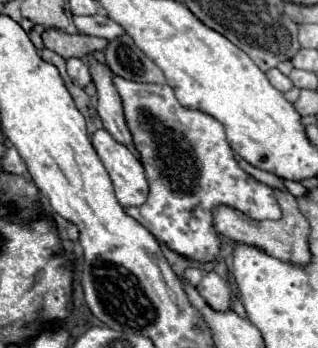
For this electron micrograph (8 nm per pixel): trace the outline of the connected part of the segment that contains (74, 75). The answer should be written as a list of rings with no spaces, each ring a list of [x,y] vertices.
[[[68,59],[66,67],[68,67],[68,75],[74,81],[74,85],[86,87],[90,83],[90,71],[84,59]]]

